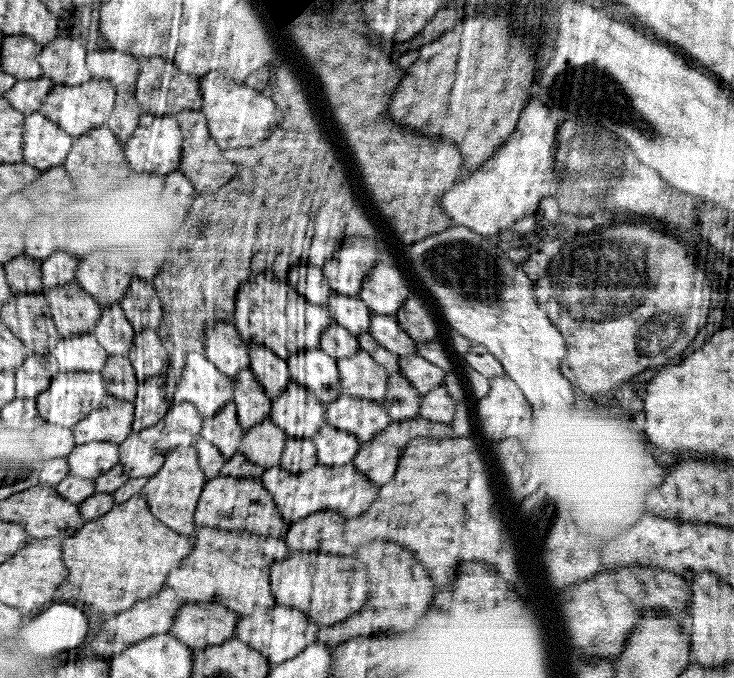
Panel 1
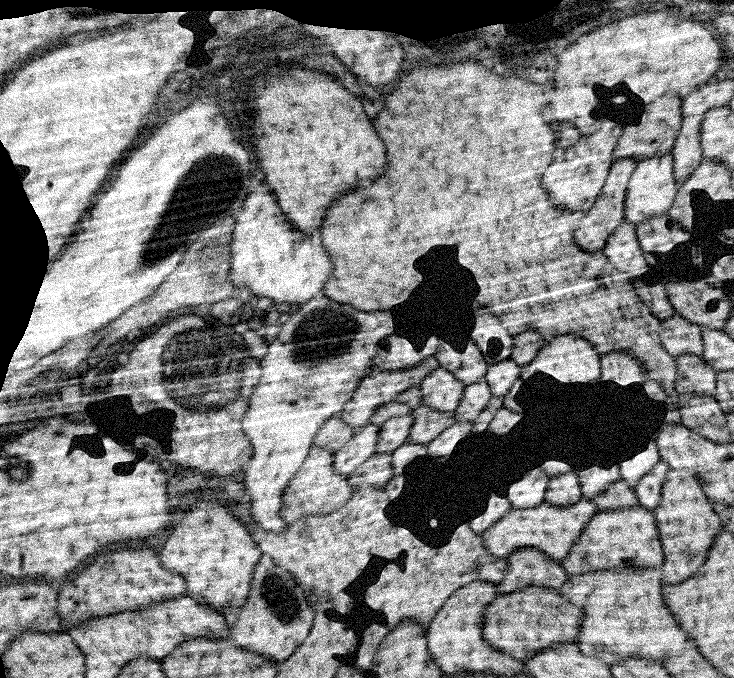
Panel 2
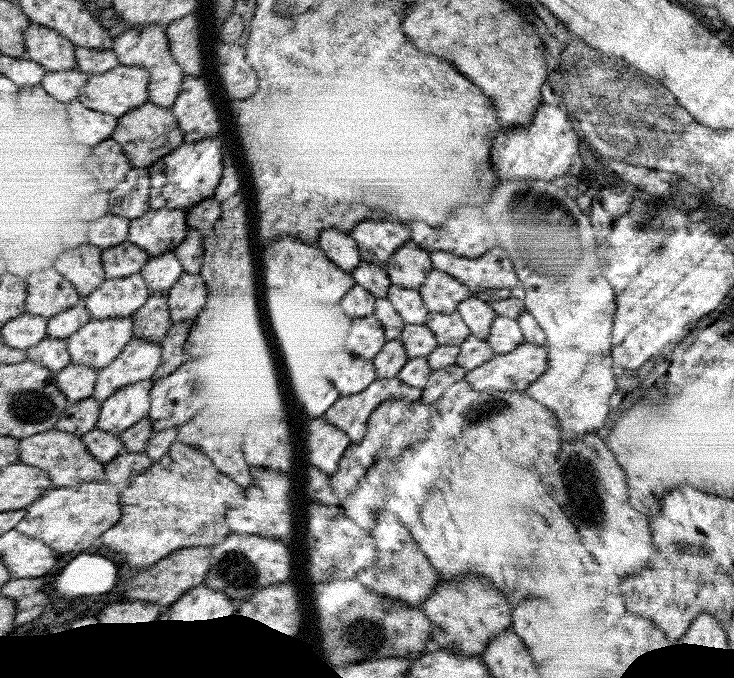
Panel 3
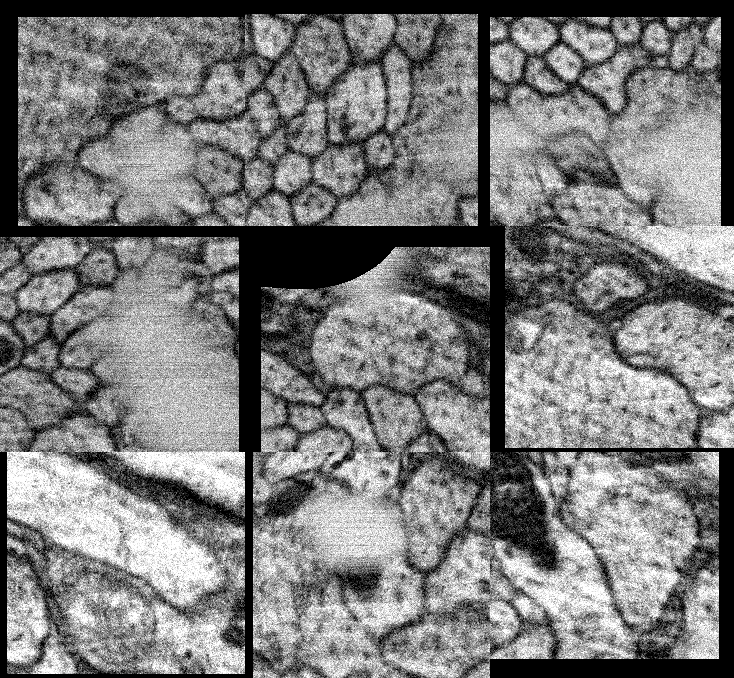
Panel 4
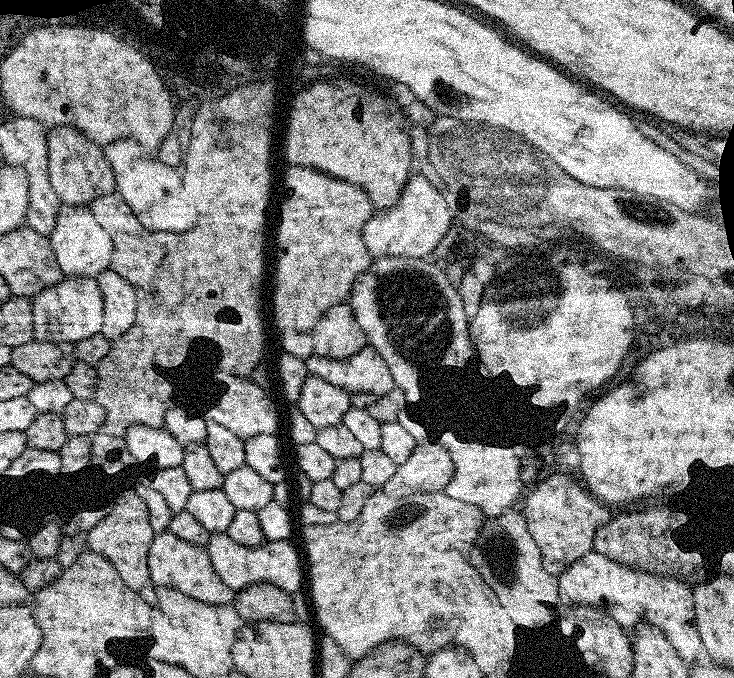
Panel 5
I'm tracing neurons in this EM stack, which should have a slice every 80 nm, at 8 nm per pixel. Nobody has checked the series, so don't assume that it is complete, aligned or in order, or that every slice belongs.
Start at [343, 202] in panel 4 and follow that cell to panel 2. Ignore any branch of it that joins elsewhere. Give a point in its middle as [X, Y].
[720, 351]

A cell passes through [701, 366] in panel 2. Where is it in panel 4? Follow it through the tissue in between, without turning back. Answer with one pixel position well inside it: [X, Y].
[133, 248]

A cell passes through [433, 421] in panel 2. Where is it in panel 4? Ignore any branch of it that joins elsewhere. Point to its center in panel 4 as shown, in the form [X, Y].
[243, 213]

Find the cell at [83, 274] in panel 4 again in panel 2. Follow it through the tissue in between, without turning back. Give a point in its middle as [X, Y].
[733, 390]

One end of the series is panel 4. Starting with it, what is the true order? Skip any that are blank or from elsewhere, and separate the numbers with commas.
4, 3, 5, 1, 2

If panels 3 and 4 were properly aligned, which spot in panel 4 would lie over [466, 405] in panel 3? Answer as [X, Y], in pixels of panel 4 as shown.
[715, 60]

